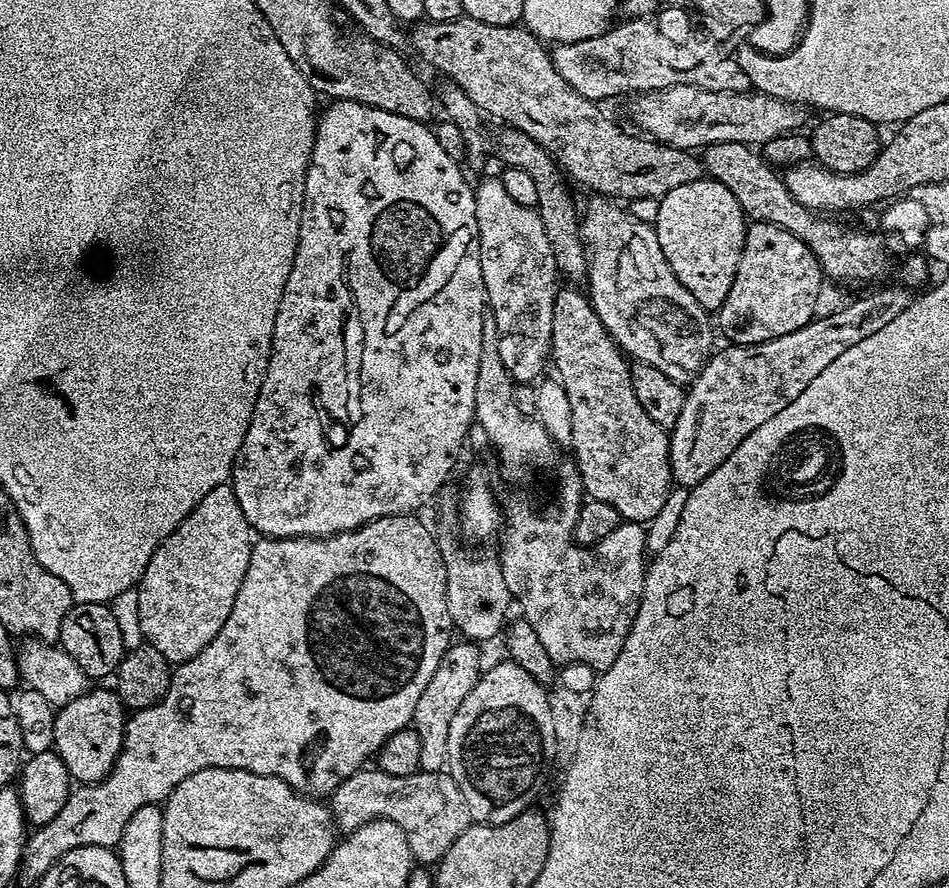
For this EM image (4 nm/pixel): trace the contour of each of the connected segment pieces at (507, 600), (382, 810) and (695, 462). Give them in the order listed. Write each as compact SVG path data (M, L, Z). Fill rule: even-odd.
M458 546L443 547L441 552L447 567L447 613L450 614L453 629L472 642L497 639L503 631L506 614L513 601L499 561L493 557L468 556Z
M368 766L333 790L330 807L337 829L344 834L371 820L389 820L394 826L402 826L402 834L406 834L413 857L424 866L439 862L470 823L466 798L447 770L395 776L380 771L379 767Z
M903 285L888 286L842 307L838 312L818 316L793 334L760 344L730 344L722 351L715 351L687 389L682 414L678 414L678 422L670 429L668 445L673 481L679 487L689 490L698 482L702 482L706 474L722 466L722 462L726 462L726 458L730 458L730 454L738 450L742 441L755 437L759 433L756 431L763 424L771 425L778 410L786 410L786 406L790 406L790 402L794 402L794 398L798 398L798 394L802 394L802 391L810 386L810 382L818 374L822 374L843 351L856 346L875 331L882 330L887 323L894 322L913 298L913 293Z

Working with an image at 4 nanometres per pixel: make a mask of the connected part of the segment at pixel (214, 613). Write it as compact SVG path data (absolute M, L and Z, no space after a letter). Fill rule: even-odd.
M231 483L214 486L186 518L164 539L154 550L146 570L142 574L135 590L138 594L138 622L142 622L144 643L149 644L158 654L168 659L175 666L184 664L194 658L222 630L226 618L230 618L230 610L234 610L234 598L238 598L238 590L242 590L242 582L246 578L246 566L250 566L250 554L254 543L254 529L242 514L242 506L238 506L238 498L234 494Z

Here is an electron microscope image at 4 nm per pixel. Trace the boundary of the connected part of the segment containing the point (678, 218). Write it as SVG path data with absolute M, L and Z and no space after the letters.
M705 178L677 186L659 197L658 214L654 223L658 234L658 246L670 262L670 270L694 294L705 310L718 310L734 286L738 262L742 258L742 246L746 231L746 217L738 198L722 186L722 182Z

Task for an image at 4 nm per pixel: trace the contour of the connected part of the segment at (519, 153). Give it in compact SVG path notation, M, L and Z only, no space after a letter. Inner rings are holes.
M505 127L504 133L500 136L500 156L509 168L526 170L530 178L534 178L534 186L538 186L538 202L536 208L542 218L542 226L546 230L546 238L556 255L556 262L561 273L568 272L569 281L580 282L585 279L588 262L586 259L586 249L582 243L580 234L581 217L578 215L578 204L572 201L572 192L560 181L562 169L553 160L551 154L534 138L522 134L516 128Z

